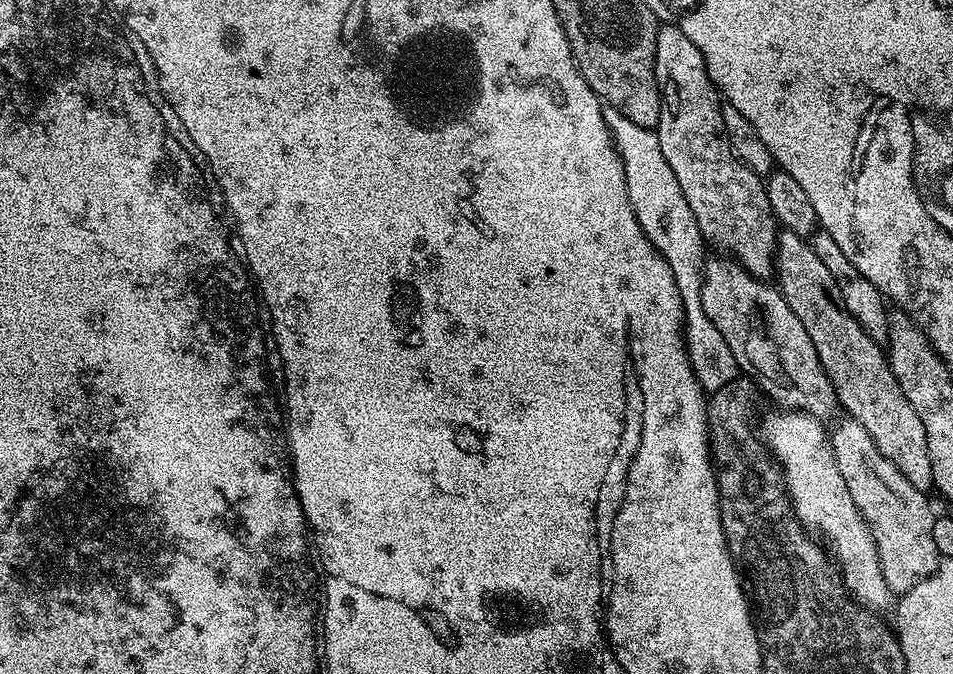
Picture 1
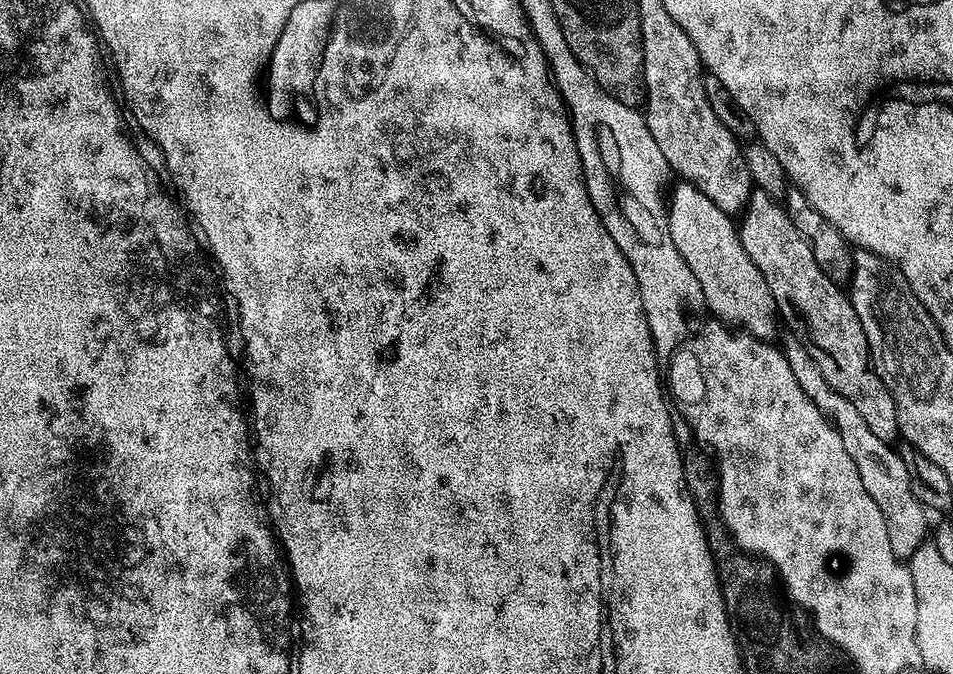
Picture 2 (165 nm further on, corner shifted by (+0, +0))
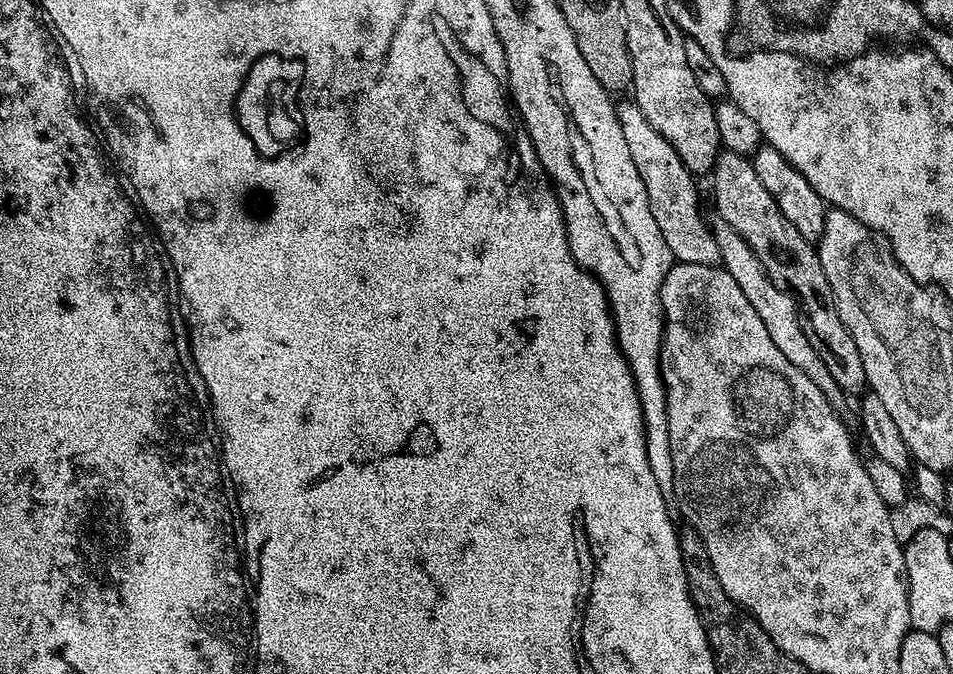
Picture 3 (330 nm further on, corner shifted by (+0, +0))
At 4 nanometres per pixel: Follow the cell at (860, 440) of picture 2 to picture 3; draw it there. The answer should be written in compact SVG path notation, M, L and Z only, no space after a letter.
M720 226L719 229L717 227L714 235L720 251L720 264L730 274L730 278L734 278L734 282L738 282L738 287L741 288L742 294L746 294L750 306L754 306L754 310L758 310L758 318L762 318L762 323L770 333L774 346L778 346L778 350L782 350L786 359L794 362L794 366L798 366L798 370L802 370L802 374L806 374L810 378L810 382L814 382L814 386L818 386L818 390L822 390L822 394L832 403L833 408L843 409L846 394L840 389L838 382L834 382L834 378L830 378L830 370L826 370L826 362L822 362L822 358L818 358L818 350L814 350L814 346L810 346L810 338L806 338L806 330L802 330L800 311L792 295L789 292L778 290L778 286L774 286L774 282L770 282L770 274L766 274L762 262L758 262L758 254L754 254L754 250L750 250L750 246L733 228Z

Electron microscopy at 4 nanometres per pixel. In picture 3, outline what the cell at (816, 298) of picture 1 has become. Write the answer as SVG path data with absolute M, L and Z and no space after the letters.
M721 151L716 165L712 167L710 179L712 196L716 199L716 212L725 220L721 221L733 228L750 246L750 250L758 254L758 262L762 262L766 274L770 274L770 282L774 282L778 290L792 295L800 311L802 330L806 330L810 346L818 350L818 358L826 362L830 378L838 382L845 394L863 393L868 379L862 366L862 354L858 354L858 346L854 346L854 338L850 338L850 330L846 330L834 306L834 294L822 270L820 253L813 241L802 238L798 229L789 220L782 218L778 202L770 194L770 190L762 186L762 178L754 174L754 166L749 157Z

